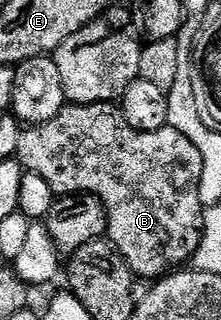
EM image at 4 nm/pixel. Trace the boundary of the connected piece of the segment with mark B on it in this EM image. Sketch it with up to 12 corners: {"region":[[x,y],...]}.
{"region":[[71,103],[16,158],[95,195],[139,280],[189,264],[204,161],[168,125]]}

